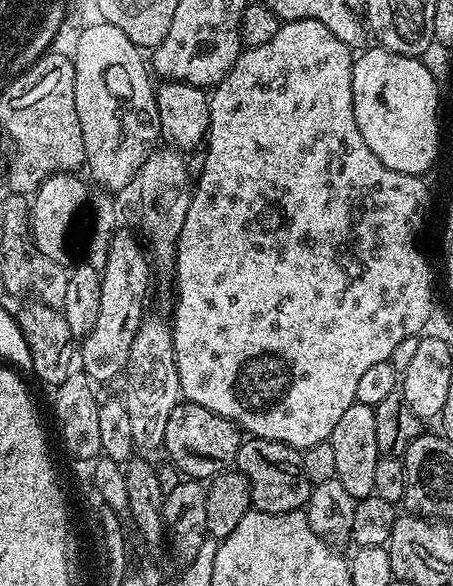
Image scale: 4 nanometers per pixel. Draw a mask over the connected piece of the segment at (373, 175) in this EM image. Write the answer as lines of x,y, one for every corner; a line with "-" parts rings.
299,19
298,21
287,21
281,24
279,31
275,31
274,37
267,43
259,43
246,48
235,59
235,67
227,71
225,78
212,90
209,99
209,136
207,147
204,150
206,155
206,166
201,176
196,178
195,188
192,190
190,209
183,222
182,233
178,236
177,265
175,286
177,285
177,306
173,309
171,326
173,330
175,366
179,373
179,387
182,398
199,407
207,407
207,411
215,411
215,415
223,415
223,419
234,421
249,437
262,437
279,443
287,443
293,449
306,450
315,447
315,443
323,443
329,439
331,431
335,431
335,423
339,423
340,417
347,411
347,407
355,404
357,396
355,391
359,388
359,379
375,363
383,363
392,358
395,346
403,343
405,337
417,337
422,332
427,322
427,315
435,307
435,299
429,293
429,282
434,279
434,274
429,271
429,265
417,246
417,236
425,225
425,208
429,205
429,189
424,185
422,178
418,175
407,175
403,171
391,171
383,163
379,163
379,155
367,147
363,135
359,135
359,123
355,123
355,107
353,106
353,92
351,91
351,79
353,78
353,63
355,60
354,50
348,49
323,23
315,19

